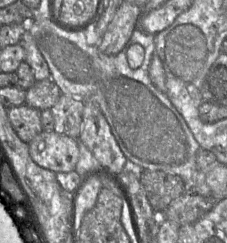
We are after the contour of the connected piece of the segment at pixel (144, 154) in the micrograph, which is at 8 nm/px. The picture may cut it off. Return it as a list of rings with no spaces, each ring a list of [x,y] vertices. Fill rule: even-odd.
[[[44,17],[34,18],[26,24],[26,30],[34,37],[48,64],[51,79],[59,86],[61,93],[81,99],[84,103],[87,100],[98,103],[129,166],[177,175],[186,187],[195,185],[199,171],[196,155],[201,147],[182,115],[149,77],[149,66],[156,53],[155,35],[137,26],[121,52],[106,55],[97,45],[87,42],[85,31],[63,31]],[[132,44],[144,48],[144,58],[138,68],[131,68],[128,64],[127,51]]]

